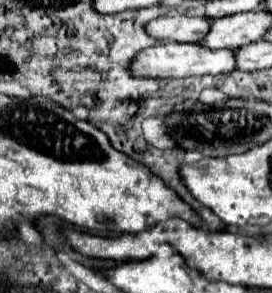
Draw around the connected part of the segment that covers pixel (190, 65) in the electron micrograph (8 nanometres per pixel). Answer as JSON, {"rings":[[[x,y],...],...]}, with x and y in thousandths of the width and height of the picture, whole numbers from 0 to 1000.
{"rings":[[[592,143],[577,157],[555,157],[504,184],[504,198],[482,218],[482,239],[504,259],[555,259],[555,266],[673,266],[673,259],[746,259],[746,253],[835,253],[871,232],[864,177],[827,171],[776,171],[761,157],[717,150],[673,150],[673,143]]]}

